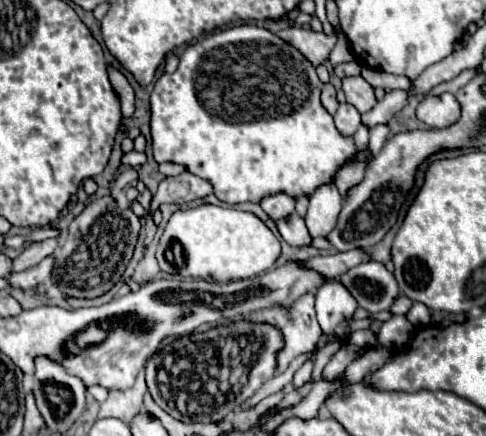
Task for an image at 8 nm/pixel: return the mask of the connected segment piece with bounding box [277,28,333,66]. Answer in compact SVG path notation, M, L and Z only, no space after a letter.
M287 28L277 36L295 46L313 66L321 66L329 60L333 44L331 36L325 36L323 32L315 32L311 28Z

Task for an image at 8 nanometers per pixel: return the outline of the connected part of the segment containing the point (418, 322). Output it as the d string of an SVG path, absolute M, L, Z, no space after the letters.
M413 302L411 310L407 312L407 320L415 326L415 328L425 328L431 324L431 318L429 318L429 308L421 302Z

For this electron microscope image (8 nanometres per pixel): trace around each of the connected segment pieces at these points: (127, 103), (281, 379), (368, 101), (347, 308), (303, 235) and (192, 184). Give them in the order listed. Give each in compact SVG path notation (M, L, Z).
M108 65L107 72L109 80L120 99L122 117L130 118L135 112L135 94L133 88L118 69Z
M310 351L308 353L302 354L295 358L288 366L285 373L274 377L270 381L266 382L262 386L262 390L258 390L253 397L251 397L246 406L242 406L242 409L250 410L254 408L261 400L265 397L279 392L282 388L290 383L293 379L294 373L302 366L302 364L308 359L315 359L316 355Z
M343 78L343 92L347 96L347 102L357 108L359 114L365 114L375 106L375 94L373 88L361 78Z
M325 282L317 290L315 310L317 320L327 334L328 341L332 341L337 334L337 326L341 326L341 320L355 314L359 304L351 296L351 292L341 282Z
M295 212L287 218L281 218L281 220L273 220L279 234L283 236L283 240L291 246L307 246L311 242L311 236L307 232L307 226L303 222L303 218Z
M183 172L179 176L165 178L159 184L159 190L155 192L155 204L163 204L163 202L187 204L197 198L205 198L209 194L213 194L211 182L199 178L191 172Z

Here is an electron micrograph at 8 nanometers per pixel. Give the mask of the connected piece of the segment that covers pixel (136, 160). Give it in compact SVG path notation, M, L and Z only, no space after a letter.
M133 150L133 152L129 152L129 154L123 154L121 162L123 162L123 164L129 164L129 166L133 166L133 168L137 168L137 166L143 166L143 164L147 162L147 156Z

